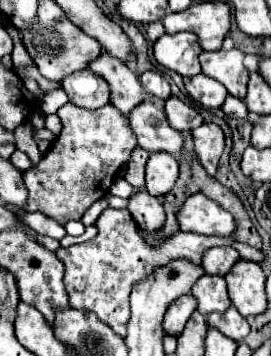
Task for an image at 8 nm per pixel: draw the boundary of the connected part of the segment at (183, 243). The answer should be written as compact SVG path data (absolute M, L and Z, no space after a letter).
M104 209L96 221L98 235L92 241L82 245L72 245L68 249L60 247L56 257L64 263L64 287L70 297L70 307L94 311L106 325L120 333L120 305L126 305L126 295L134 283L138 283L146 273L154 271L160 265L166 265L172 259L186 257L194 263L202 261L202 255L210 247L232 245L234 237L206 237L198 233L176 233L160 247L150 247L144 243L138 225L134 223L128 209Z

